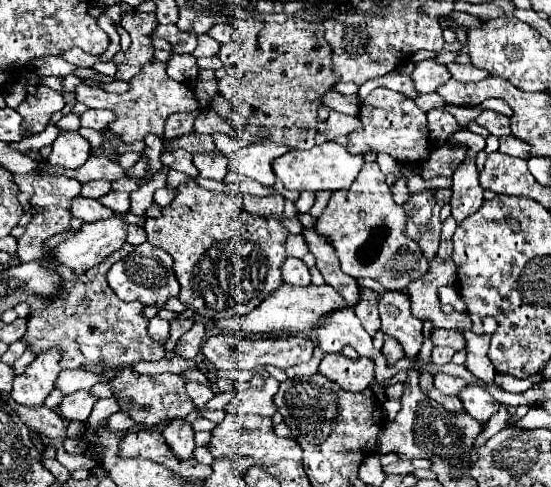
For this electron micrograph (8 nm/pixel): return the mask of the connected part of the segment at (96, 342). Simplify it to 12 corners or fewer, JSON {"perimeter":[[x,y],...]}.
{"perimeter":[[124,245],[68,285],[28,301],[34,355],[62,369],[160,361],[142,303],[118,299],[108,269]]}

